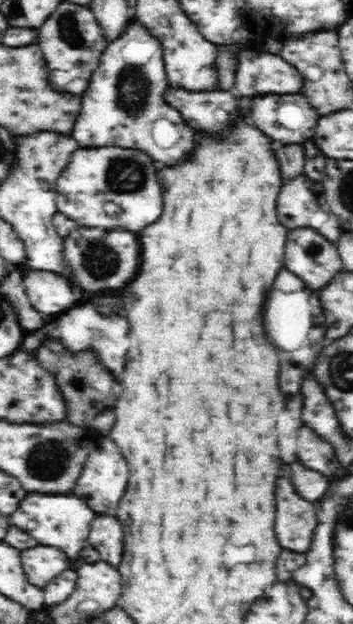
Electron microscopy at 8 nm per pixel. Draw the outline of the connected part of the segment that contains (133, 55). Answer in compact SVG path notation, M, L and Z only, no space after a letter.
M131 20L126 30L112 42L101 54L98 68L92 71L88 81L88 89L81 97L81 113L73 127L72 139L79 141L80 147L123 147L145 152L154 162L161 161L163 165L179 163L185 153L189 153L195 145L196 132L188 127L179 111L164 100L164 91L170 85L165 73L163 59L164 47L139 21Z

